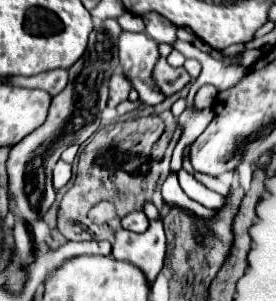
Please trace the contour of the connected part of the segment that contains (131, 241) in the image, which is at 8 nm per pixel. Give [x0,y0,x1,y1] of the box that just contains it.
[113,220,165,284]

